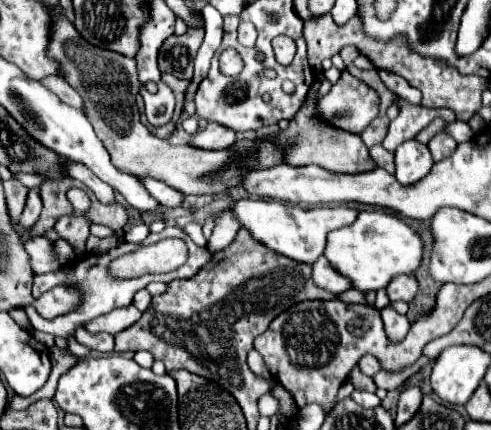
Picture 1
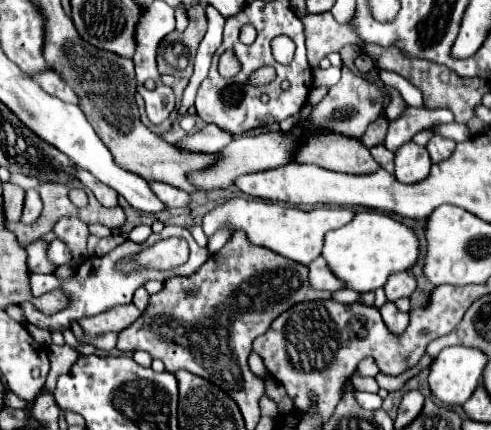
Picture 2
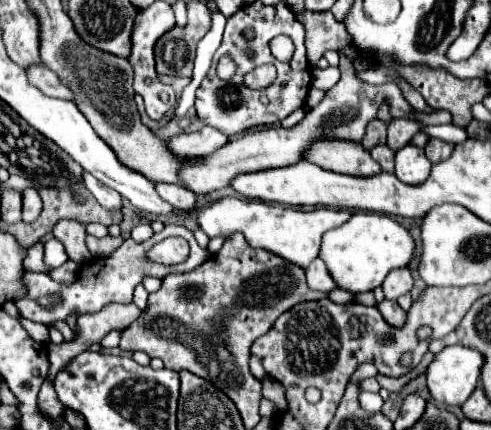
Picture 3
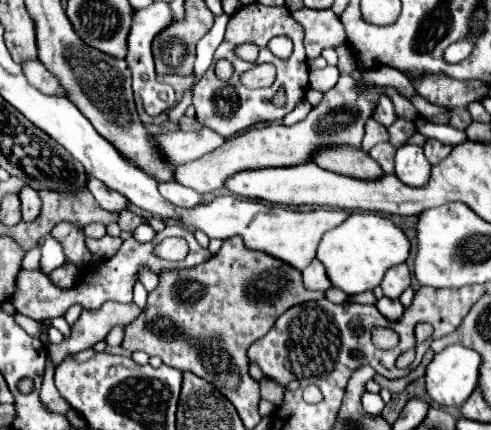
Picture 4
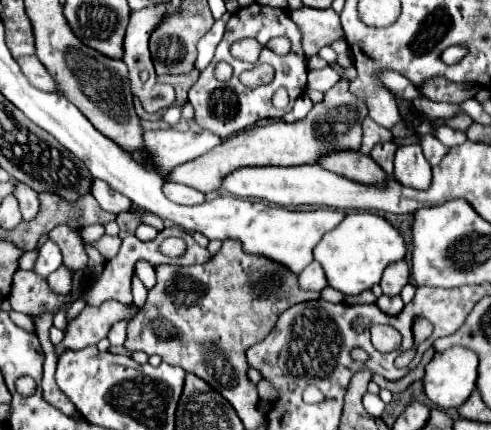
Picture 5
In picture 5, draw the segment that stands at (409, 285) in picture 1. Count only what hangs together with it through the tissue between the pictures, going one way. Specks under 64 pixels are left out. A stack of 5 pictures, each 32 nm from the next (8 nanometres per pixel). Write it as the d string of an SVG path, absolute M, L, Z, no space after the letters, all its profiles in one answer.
M398 260L398 262L386 266L382 280L380 280L380 288L384 294L394 296L394 294L400 294L402 286L408 284L408 280L410 280L410 268L404 260Z

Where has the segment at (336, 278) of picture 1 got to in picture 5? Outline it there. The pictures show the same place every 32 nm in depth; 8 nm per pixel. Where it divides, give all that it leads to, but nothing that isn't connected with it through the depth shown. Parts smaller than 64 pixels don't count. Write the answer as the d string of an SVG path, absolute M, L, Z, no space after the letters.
M312 262L308 264L300 274L298 274L298 286L302 290L322 290L326 286L326 280L324 280L324 270L320 270L320 264Z

